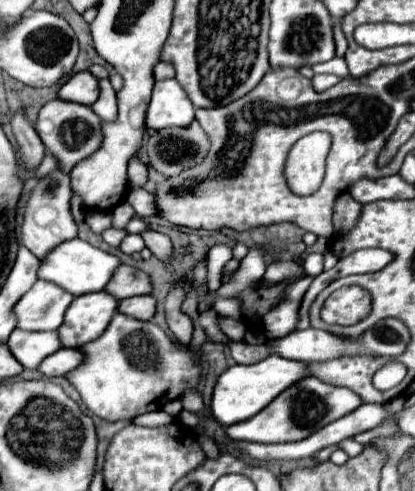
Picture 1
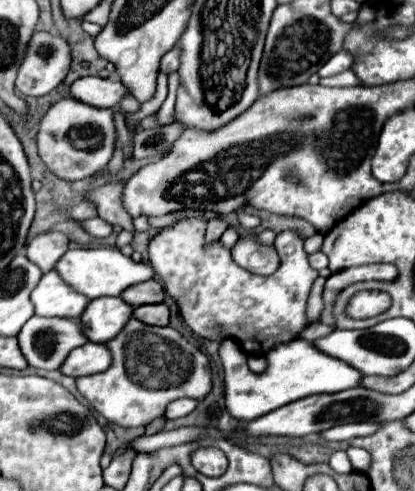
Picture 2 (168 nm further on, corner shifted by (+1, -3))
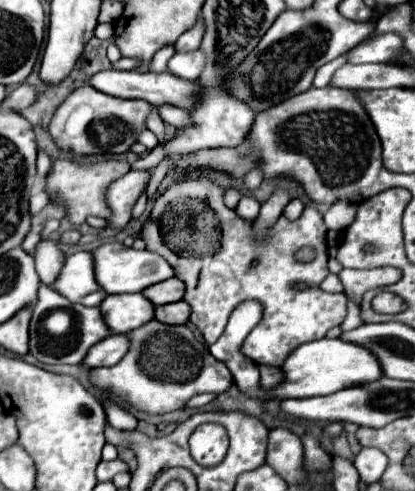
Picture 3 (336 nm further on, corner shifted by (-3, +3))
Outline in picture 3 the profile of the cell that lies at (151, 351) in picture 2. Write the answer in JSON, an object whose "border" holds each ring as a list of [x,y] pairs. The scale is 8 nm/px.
{"border":[[[156,319],[148,325],[140,325],[128,333],[130,349],[114,367],[90,369],[90,383],[110,395],[118,395],[136,411],[150,415],[164,415],[182,409],[184,403],[198,393],[224,393],[232,375],[228,367],[208,353],[208,347],[200,343],[188,325],[164,325]]]}

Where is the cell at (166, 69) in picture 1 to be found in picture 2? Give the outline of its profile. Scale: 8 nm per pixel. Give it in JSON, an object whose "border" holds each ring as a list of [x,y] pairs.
{"border":[[[174,47],[170,49],[164,57],[162,57],[162,63],[160,63],[160,71],[164,71],[166,75],[172,73],[172,71],[178,71],[180,67],[180,47]]]}

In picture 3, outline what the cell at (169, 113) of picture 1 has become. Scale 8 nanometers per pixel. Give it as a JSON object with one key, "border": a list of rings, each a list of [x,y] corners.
{"border":[[[200,49],[190,53],[176,53],[168,61],[168,71],[180,79],[192,79],[198,77],[204,67],[204,53]]]}

